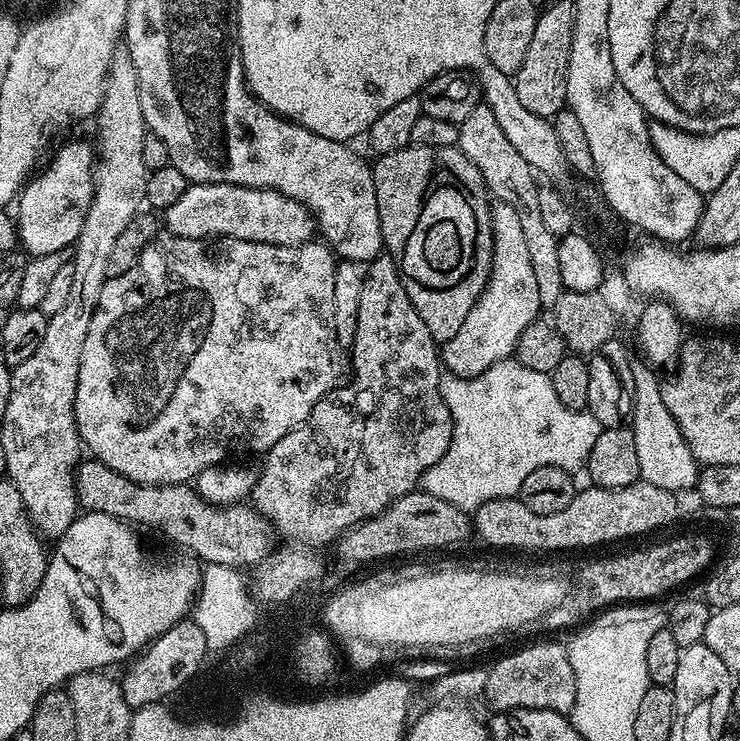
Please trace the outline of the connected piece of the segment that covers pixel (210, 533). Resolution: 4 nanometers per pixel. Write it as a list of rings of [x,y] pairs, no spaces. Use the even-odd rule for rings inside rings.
[[[95,458],[81,459],[76,465],[76,503],[84,512],[101,512],[117,516],[118,519],[133,525],[145,524],[148,528],[157,528],[158,531],[165,532],[174,543],[189,548],[193,552],[189,553],[204,564],[252,570],[269,555],[273,547],[271,544],[272,536],[274,540],[274,529],[265,516],[257,513],[255,507],[244,502],[225,506],[212,504],[209,500],[203,500],[188,484],[135,484]]]

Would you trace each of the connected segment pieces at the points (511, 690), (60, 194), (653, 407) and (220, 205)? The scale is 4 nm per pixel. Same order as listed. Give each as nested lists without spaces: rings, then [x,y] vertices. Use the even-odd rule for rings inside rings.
[[[532,644],[504,656],[487,669],[488,677],[482,687],[482,696],[496,712],[526,710],[554,710],[571,713],[576,697],[574,666],[570,666],[568,649],[560,644]]]
[[[72,140],[69,144],[62,145],[53,154],[52,161],[42,168],[24,185],[15,205],[16,212],[14,211],[19,243],[23,251],[32,256],[54,254],[63,248],[73,247],[70,241],[64,240],[64,232],[56,232],[56,224],[86,222],[86,209],[80,208],[80,212],[72,210],[72,192],[80,192],[80,176],[94,176],[93,145],[89,141],[87,144],[84,140]],[[72,214],[80,214],[81,222],[74,220]]]
[[[636,362],[632,365],[634,410],[630,421],[638,453],[640,480],[667,492],[681,494],[680,492],[686,491],[687,488],[695,489],[698,463],[691,453],[690,446],[686,446],[686,438],[682,438],[678,422],[674,422],[674,414],[670,414],[670,410],[666,410],[666,402],[662,402],[660,394],[662,380],[656,377],[659,375],[647,363],[644,364]]]
[[[189,183],[182,198],[178,198],[174,206],[163,209],[162,216],[165,226],[180,240],[203,241],[204,236],[220,236],[229,240],[294,246],[309,243],[317,231],[311,213],[276,189],[233,184]]]

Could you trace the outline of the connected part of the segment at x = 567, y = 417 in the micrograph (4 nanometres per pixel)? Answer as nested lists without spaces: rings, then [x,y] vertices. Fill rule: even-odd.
[[[515,358],[500,360],[477,376],[445,375],[440,382],[440,393],[452,415],[452,441],[446,450],[446,454],[439,462],[434,466],[430,466],[430,470],[426,470],[422,488],[423,491],[434,494],[434,498],[442,498],[446,502],[450,502],[450,506],[458,506],[463,512],[469,514],[475,513],[476,509],[481,508],[486,500],[507,500],[515,497],[519,493],[522,482],[526,482],[526,477],[529,476],[531,471],[536,470],[538,466],[558,466],[567,472],[579,473],[579,468],[581,471],[587,465],[590,458],[590,450],[594,450],[594,442],[598,442],[598,434],[602,430],[598,418],[591,416],[587,410],[583,412],[570,410],[566,406],[562,406],[562,402],[558,402],[558,394],[554,394],[552,377],[549,373],[530,370],[530,366],[522,366]]]

